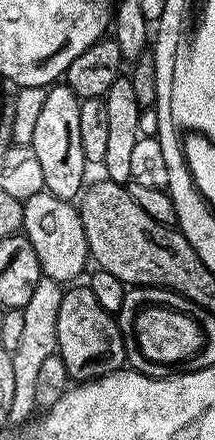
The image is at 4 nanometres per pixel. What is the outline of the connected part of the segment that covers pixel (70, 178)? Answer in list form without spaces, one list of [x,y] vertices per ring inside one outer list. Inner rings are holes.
[[[55,84],[47,89],[44,108],[37,117],[29,146],[40,159],[40,169],[44,176],[45,191],[60,200],[68,202],[77,199],[84,190],[84,168],[86,157],[80,144],[80,108],[82,103],[65,84]]]

